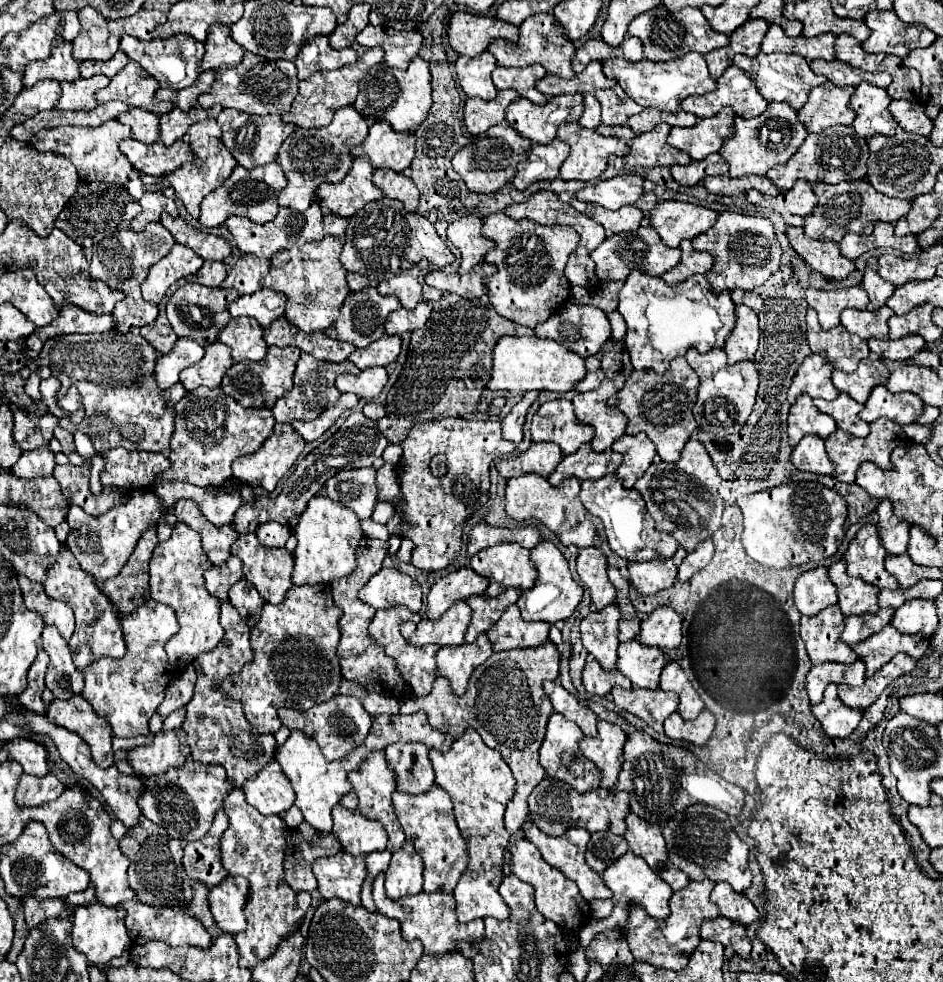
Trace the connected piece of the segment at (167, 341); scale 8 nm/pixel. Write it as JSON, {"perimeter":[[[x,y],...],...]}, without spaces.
{"perimeter":[[[177,280],[177,282],[167,290],[165,298],[159,302],[159,316],[157,316],[157,320],[141,328],[141,336],[143,336],[155,350],[159,350],[159,354],[171,352],[171,348],[173,348],[173,344],[175,344],[175,340],[177,340],[177,336],[175,336],[175,332],[173,332],[169,320],[165,318],[165,302],[167,302],[167,298],[169,298],[179,286],[183,286],[183,284],[185,284],[185,282]]]}

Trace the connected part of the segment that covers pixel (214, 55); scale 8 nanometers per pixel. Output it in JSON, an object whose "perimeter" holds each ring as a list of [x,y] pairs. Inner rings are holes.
{"perimeter":[[[213,24],[207,32],[205,54],[199,70],[215,70],[219,66],[237,66],[245,50],[229,36],[229,26]]]}

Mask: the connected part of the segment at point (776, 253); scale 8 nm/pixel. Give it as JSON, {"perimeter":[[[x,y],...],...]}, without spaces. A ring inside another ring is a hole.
{"perimeter":[[[723,212],[719,214],[717,224],[709,228],[709,232],[703,232],[693,240],[693,248],[699,252],[709,252],[713,256],[713,268],[705,274],[705,278],[709,280],[709,288],[717,294],[735,288],[751,292],[779,270],[781,246],[775,238],[771,220],[767,218]]]}

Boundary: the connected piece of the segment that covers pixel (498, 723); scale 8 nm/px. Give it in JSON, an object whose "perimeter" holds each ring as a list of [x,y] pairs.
{"perimeter":[[[547,640],[543,646],[491,654],[479,668],[475,668],[463,696],[457,696],[449,680],[439,676],[427,696],[407,698],[401,702],[401,714],[423,710],[433,728],[449,732],[453,738],[459,738],[465,728],[475,728],[481,734],[483,742],[503,756],[517,780],[515,796],[505,810],[505,828],[511,836],[521,832],[523,824],[529,820],[527,798],[545,776],[545,770],[539,764],[537,750],[543,742],[545,726],[549,716],[553,714],[553,706],[543,692],[543,682],[555,680],[557,676],[559,652],[555,644]]]}

